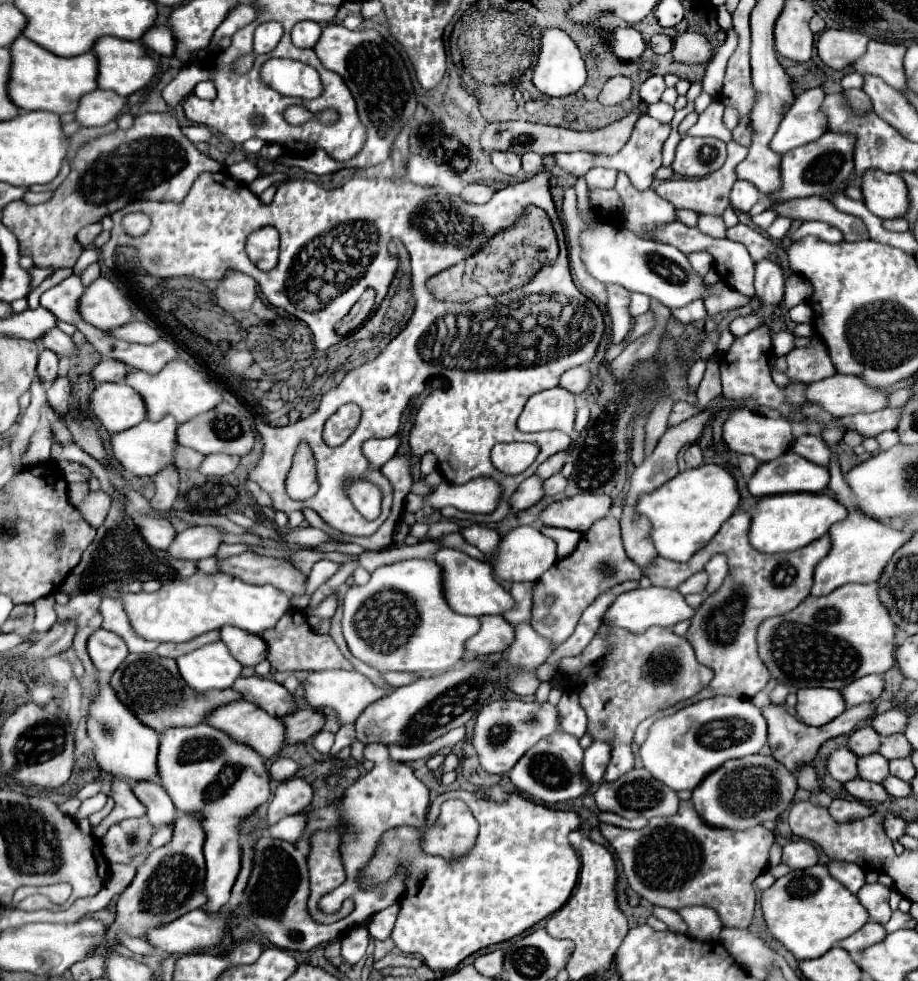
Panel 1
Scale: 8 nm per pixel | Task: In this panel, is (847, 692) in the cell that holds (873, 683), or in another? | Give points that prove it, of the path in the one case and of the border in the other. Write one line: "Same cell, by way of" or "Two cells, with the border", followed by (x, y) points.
Same cell, by way of (860, 684)

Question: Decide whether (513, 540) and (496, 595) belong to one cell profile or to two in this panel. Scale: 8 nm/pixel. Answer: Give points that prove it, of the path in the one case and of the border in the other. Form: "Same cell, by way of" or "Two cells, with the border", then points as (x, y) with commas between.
Two cells, with the border (441, 548), (447, 546), (459, 551), (462, 550), (474, 559), (491, 563), (493, 574), (500, 582)

